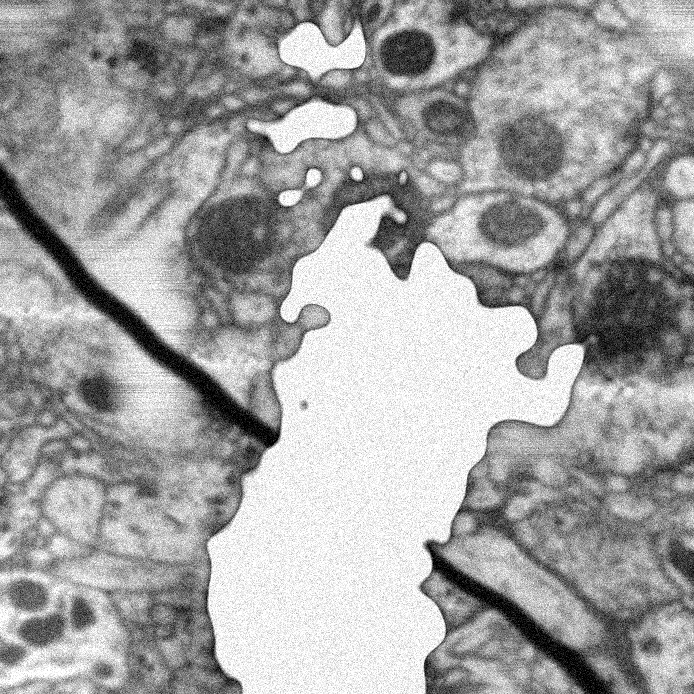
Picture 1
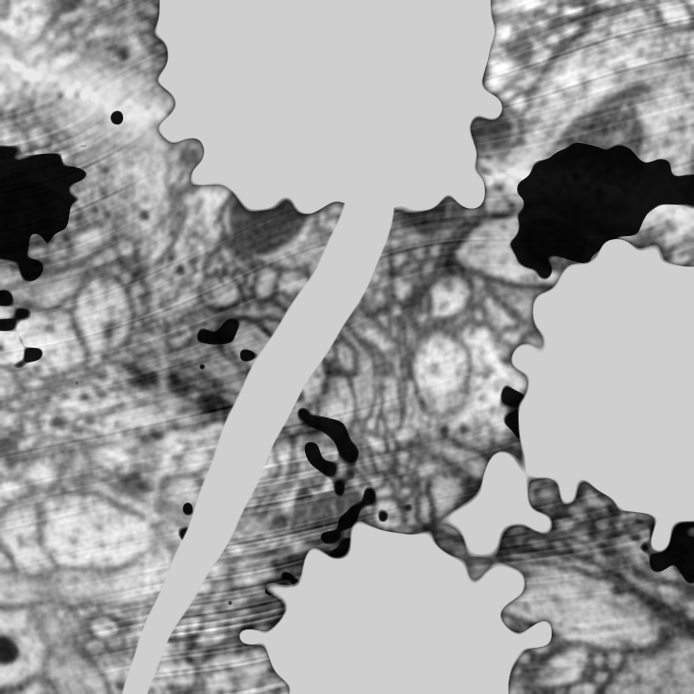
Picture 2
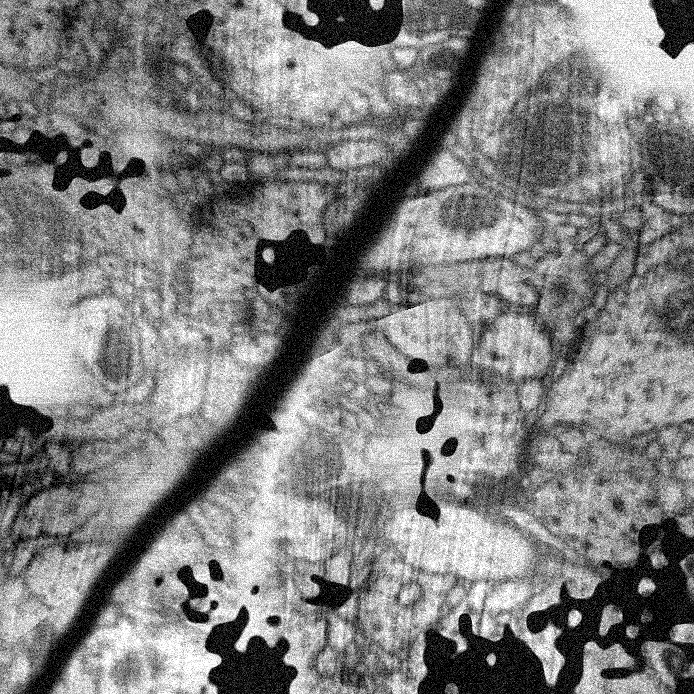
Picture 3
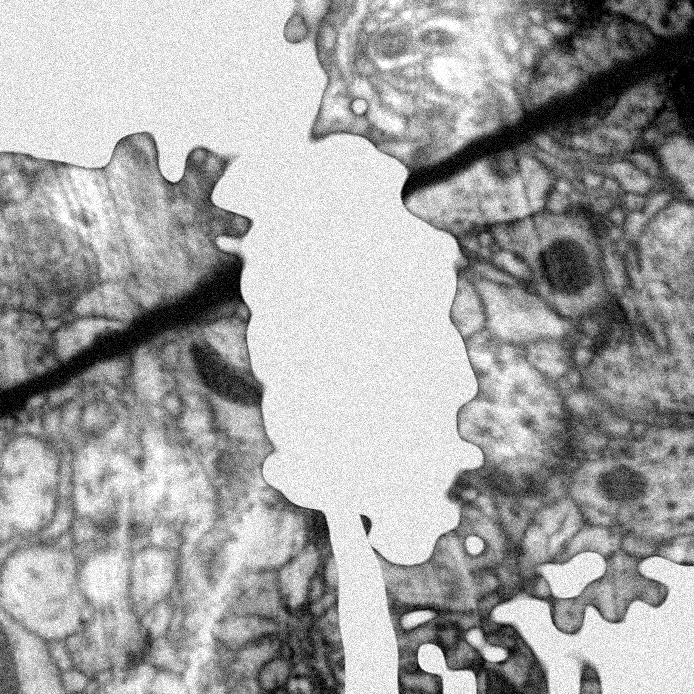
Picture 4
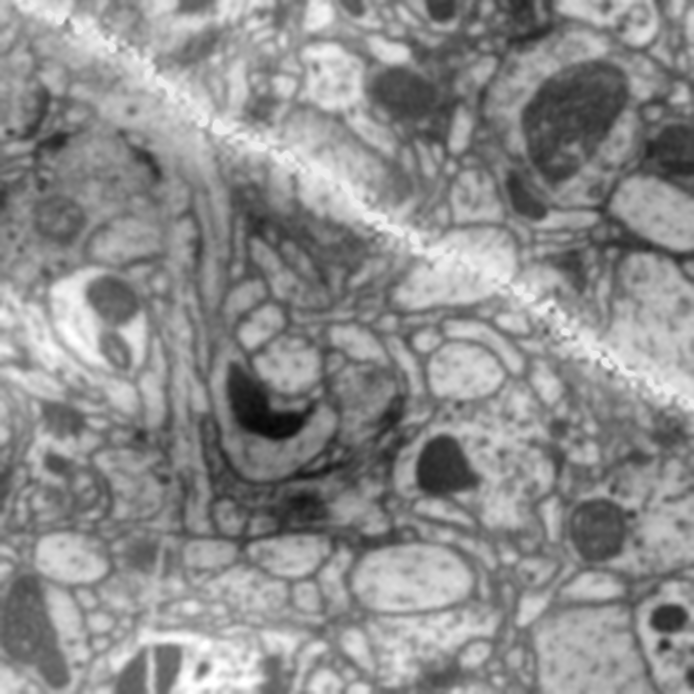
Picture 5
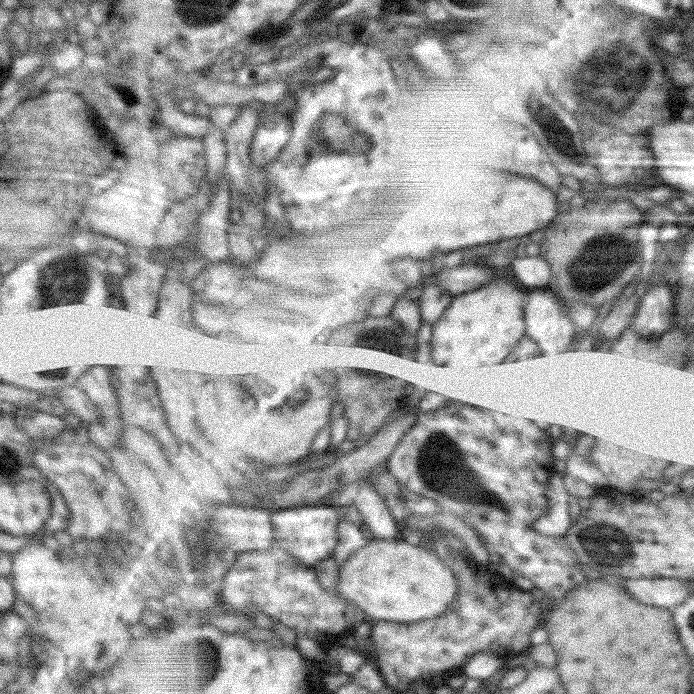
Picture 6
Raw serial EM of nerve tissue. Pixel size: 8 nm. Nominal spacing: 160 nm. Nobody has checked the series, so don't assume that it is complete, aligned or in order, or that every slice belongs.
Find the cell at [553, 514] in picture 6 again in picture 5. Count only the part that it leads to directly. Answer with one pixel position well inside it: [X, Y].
[553, 512]

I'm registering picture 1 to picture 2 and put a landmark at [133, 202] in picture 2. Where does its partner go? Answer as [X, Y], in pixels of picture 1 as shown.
[61, 197]

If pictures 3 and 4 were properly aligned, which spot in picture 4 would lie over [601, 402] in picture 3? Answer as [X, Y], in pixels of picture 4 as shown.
[640, 391]

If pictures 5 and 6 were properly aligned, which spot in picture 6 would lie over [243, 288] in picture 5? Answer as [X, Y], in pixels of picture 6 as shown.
[204, 289]

